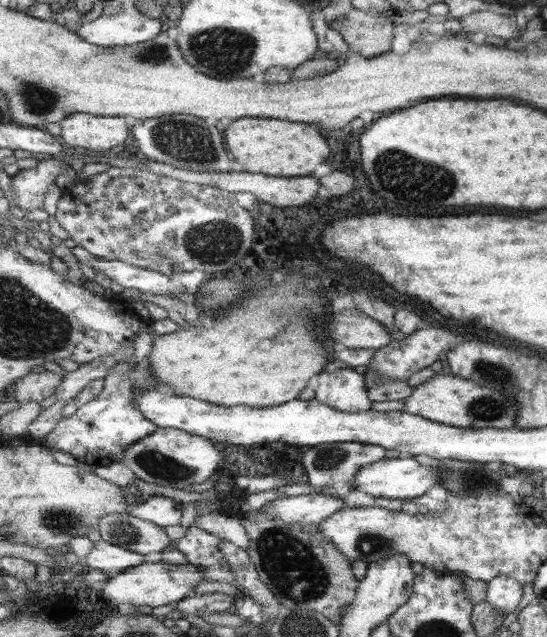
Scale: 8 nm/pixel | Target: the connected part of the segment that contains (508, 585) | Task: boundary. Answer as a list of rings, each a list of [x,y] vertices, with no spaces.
[[[497,576],[495,580],[487,582],[487,602],[491,603],[501,615],[517,612],[523,600],[523,584],[511,576]]]

